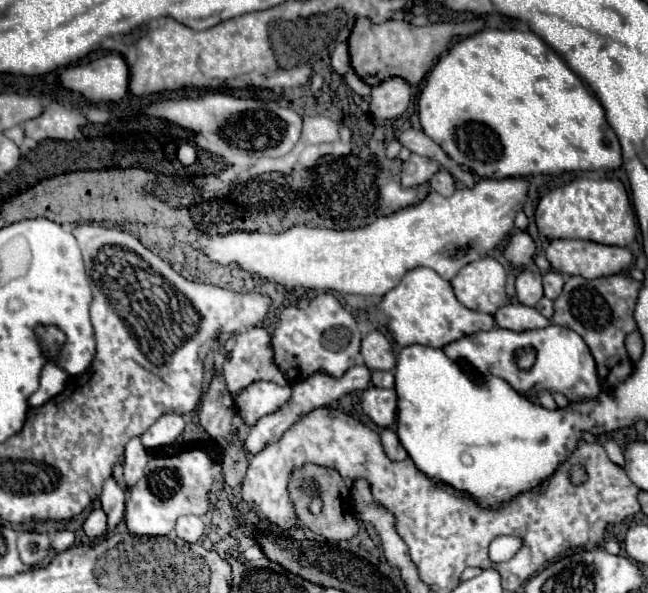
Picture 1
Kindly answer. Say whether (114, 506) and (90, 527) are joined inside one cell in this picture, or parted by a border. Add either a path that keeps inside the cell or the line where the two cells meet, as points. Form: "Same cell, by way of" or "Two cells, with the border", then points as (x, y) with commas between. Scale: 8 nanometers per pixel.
Two cells, with the border (101, 507), (105, 510), (105, 513), (107, 514), (108, 530), (110, 532)

